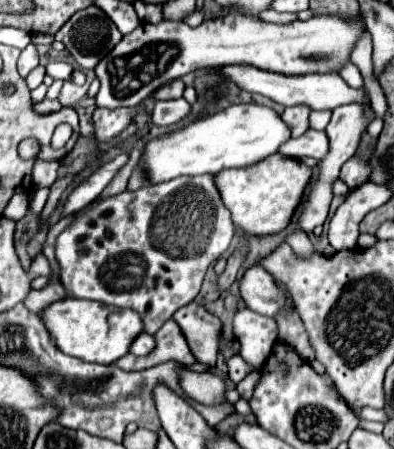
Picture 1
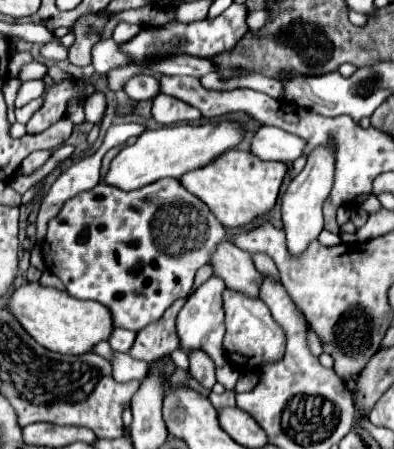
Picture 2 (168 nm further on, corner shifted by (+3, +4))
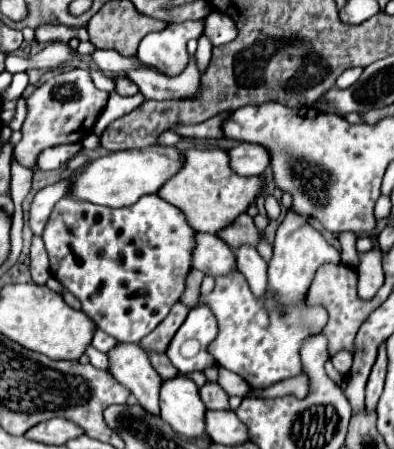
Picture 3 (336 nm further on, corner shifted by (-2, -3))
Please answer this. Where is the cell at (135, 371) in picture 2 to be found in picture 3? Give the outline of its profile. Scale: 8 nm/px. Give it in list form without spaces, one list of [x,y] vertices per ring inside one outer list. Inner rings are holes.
[[[88,347],[86,355],[90,357],[90,363],[92,363],[96,369],[110,371],[110,363],[108,363],[108,355],[106,355],[106,353],[102,353],[102,351],[96,351],[96,347]]]

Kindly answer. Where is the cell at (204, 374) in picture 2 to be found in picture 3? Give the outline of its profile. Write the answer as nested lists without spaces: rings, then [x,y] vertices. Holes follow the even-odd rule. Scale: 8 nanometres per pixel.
[[[206,381],[200,387],[200,397],[208,409],[230,409],[228,407],[228,393],[218,383]]]

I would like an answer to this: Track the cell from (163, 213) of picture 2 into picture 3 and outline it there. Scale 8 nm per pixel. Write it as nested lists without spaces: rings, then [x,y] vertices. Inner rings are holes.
[[[152,193],[144,195],[130,207],[118,209],[66,197],[56,203],[42,239],[50,257],[52,275],[70,293],[74,293],[74,297],[82,303],[82,311],[114,339],[122,343],[140,343],[142,337],[166,319],[174,303],[178,303],[186,291],[186,277],[192,271],[196,235],[196,229],[178,207]]]

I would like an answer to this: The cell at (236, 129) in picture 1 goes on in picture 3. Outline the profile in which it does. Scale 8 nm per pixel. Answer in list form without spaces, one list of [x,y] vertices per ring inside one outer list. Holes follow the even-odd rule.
[[[150,145],[142,149],[128,149],[108,153],[96,161],[90,161],[82,171],[72,177],[72,197],[84,199],[92,203],[100,203],[106,207],[126,207],[136,203],[142,195],[156,193],[160,187],[172,179],[184,165],[184,153],[178,147]]]

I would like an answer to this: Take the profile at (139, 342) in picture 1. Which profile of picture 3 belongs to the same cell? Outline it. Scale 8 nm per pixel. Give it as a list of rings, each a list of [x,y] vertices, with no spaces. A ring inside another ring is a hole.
[[[96,329],[96,333],[94,333],[94,339],[92,339],[92,345],[94,345],[98,351],[104,351],[104,353],[108,353],[110,349],[114,349],[114,347],[118,345],[118,341],[116,341],[114,337],[106,335],[104,331]]]

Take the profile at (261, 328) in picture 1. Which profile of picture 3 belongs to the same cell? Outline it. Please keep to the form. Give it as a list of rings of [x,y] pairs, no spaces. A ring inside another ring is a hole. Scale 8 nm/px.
[[[288,209],[274,239],[274,257],[268,263],[270,295],[266,299],[256,299],[250,293],[246,279],[240,273],[232,273],[216,279],[214,291],[200,297],[200,303],[208,303],[218,319],[220,331],[210,345],[216,361],[240,375],[252,387],[268,387],[276,381],[300,375],[300,343],[304,341],[304,335],[322,331],[328,317],[322,307],[304,305],[304,295],[314,279],[314,273],[324,263],[340,263],[340,251],[308,223],[306,215]],[[276,303],[286,307],[286,315],[278,313]]]

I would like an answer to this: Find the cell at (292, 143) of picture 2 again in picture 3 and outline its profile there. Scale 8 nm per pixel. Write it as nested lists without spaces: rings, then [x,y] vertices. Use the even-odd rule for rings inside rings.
[[[240,143],[238,147],[228,151],[230,155],[230,167],[244,177],[260,175],[270,167],[270,153],[268,147],[256,145],[256,143]]]

